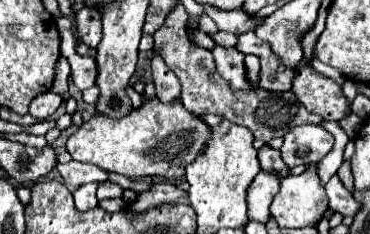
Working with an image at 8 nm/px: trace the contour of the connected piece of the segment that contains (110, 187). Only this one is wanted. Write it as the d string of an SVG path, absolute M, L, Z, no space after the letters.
M110 180L102 182L100 188L98 188L98 196L100 196L100 200L104 200L104 198L118 198L118 196L122 196L122 192L124 192L122 186L116 184L116 182L110 182Z

